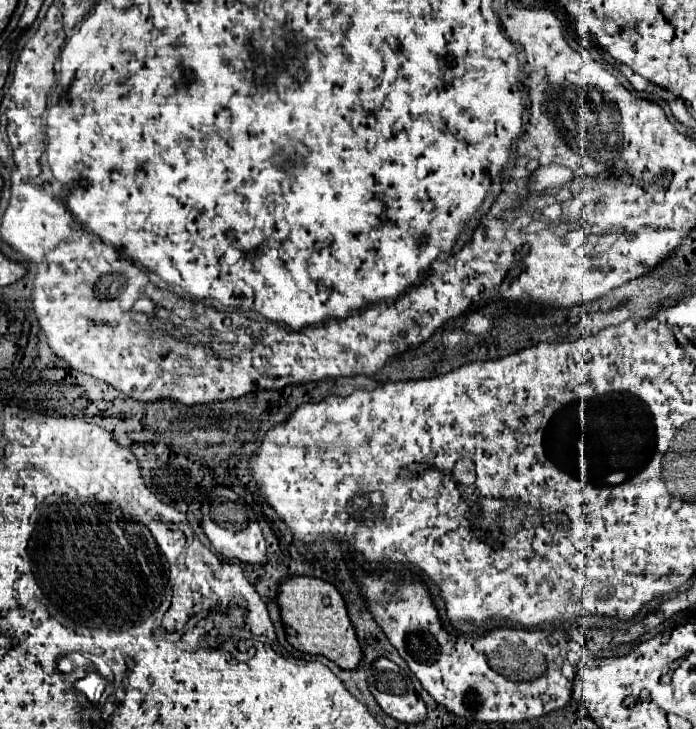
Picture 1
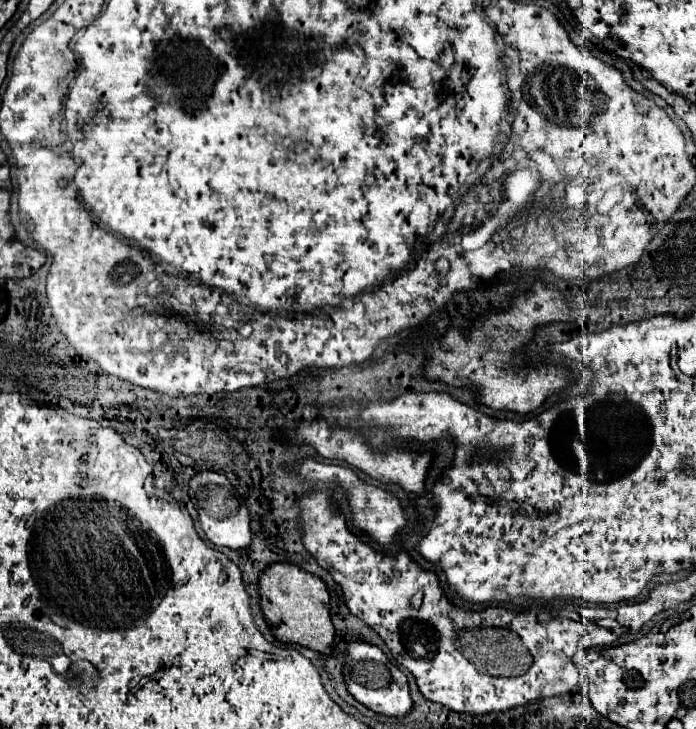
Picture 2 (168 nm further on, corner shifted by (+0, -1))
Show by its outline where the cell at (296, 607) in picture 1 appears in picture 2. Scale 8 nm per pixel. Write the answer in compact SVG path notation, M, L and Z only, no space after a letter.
M272 563L258 577L260 607L272 635L282 643L296 643L330 655L334 627L330 621L330 595L324 581L292 563Z

